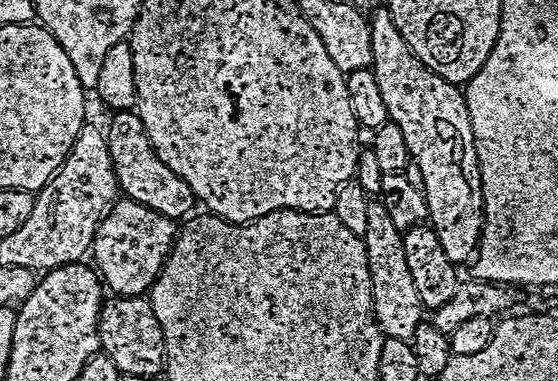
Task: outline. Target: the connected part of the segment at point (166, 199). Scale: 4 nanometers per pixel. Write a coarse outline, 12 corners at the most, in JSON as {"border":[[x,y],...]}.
{"border":[[135,110],[106,134],[117,188],[177,221],[190,185],[158,157]]}

